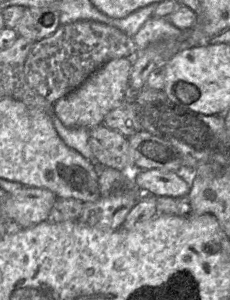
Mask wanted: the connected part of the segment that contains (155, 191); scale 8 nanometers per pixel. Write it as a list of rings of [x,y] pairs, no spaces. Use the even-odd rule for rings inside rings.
[[[134,168],[134,182],[143,194],[184,198],[191,187],[176,172]]]

